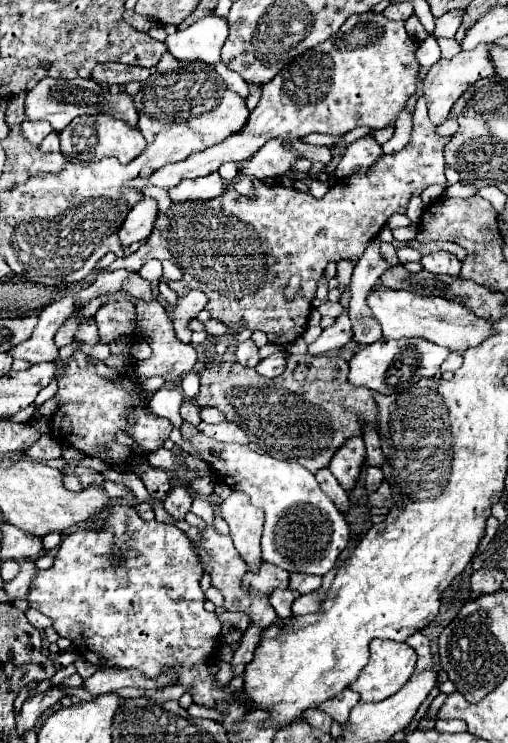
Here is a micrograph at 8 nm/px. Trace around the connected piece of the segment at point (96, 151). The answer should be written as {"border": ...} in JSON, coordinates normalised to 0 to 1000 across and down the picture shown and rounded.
{"border":[[[213,155],[150,157],[126,176],[118,176],[118,190],[122,190],[122,201],[118,201],[122,209],[142,219],[146,217],[181,219],[205,211],[228,211],[236,219],[248,222],[260,214],[268,214],[287,198],[287,190],[272,174],[256,174],[244,163],[220,160]]]}

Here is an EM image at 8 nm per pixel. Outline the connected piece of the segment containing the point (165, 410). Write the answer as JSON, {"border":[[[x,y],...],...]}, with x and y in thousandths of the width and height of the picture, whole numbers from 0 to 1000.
{"border":[[[311,524],[303,529],[303,534],[299,534],[299,540],[291,542],[291,548],[307,559],[327,561],[331,567],[339,567],[346,577],[354,577],[358,569],[362,569],[362,564],[350,556],[358,540],[362,540],[362,534],[358,534],[358,526],[354,524]]]}

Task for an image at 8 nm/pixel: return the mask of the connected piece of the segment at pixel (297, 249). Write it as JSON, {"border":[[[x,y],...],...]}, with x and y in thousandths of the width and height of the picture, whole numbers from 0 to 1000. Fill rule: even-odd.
{"border":[[[823,131],[807,192],[787,206],[756,209],[756,214],[748,214],[724,233],[693,236],[693,238],[661,244],[634,268],[622,268],[610,260],[583,257],[579,252],[524,249],[516,244],[500,246],[508,268],[484,268],[484,265],[472,265],[465,257],[457,257],[457,246],[453,246],[441,262],[429,262],[425,268],[339,273],[327,287],[311,287],[303,311],[291,319],[291,324],[276,330],[276,335],[260,341],[256,346],[228,349],[209,365],[228,365],[228,362],[276,365],[280,357],[295,349],[315,349],[315,351],[335,349],[339,354],[350,354],[350,359],[358,362],[358,376],[331,378],[315,373],[315,378],[331,381],[335,389],[350,394],[350,400],[366,397],[378,389],[394,389],[413,402],[406,416],[413,419],[421,429],[445,437],[457,437],[457,440],[465,440],[476,432],[484,443],[520,445],[531,462],[551,462],[551,464],[575,462],[602,443],[606,421],[614,416],[614,402],[626,386],[626,376],[634,373],[642,357],[650,351],[665,354],[673,349],[701,357],[701,351],[720,338],[724,327],[752,311],[760,297],[776,287],[799,287],[803,271],[815,262],[827,262],[839,252],[858,249],[858,246],[878,249],[878,238],[874,238],[878,217],[870,206],[878,192],[882,192],[882,184],[858,182],[858,168],[846,163],[843,149],[839,149],[839,133]],[[579,367],[587,367],[594,378],[591,378],[583,402],[567,405],[559,400],[559,386]]]}

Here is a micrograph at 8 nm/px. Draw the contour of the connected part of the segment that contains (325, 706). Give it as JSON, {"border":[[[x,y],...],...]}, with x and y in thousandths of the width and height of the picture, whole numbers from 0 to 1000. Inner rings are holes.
{"border":[[[677,927],[669,935],[661,935],[657,941],[646,941],[638,946],[626,949],[626,954],[642,957],[654,968],[661,968],[669,976],[677,976],[677,970],[689,962],[689,954],[709,943],[709,938],[701,935],[701,930],[693,927]]]}

